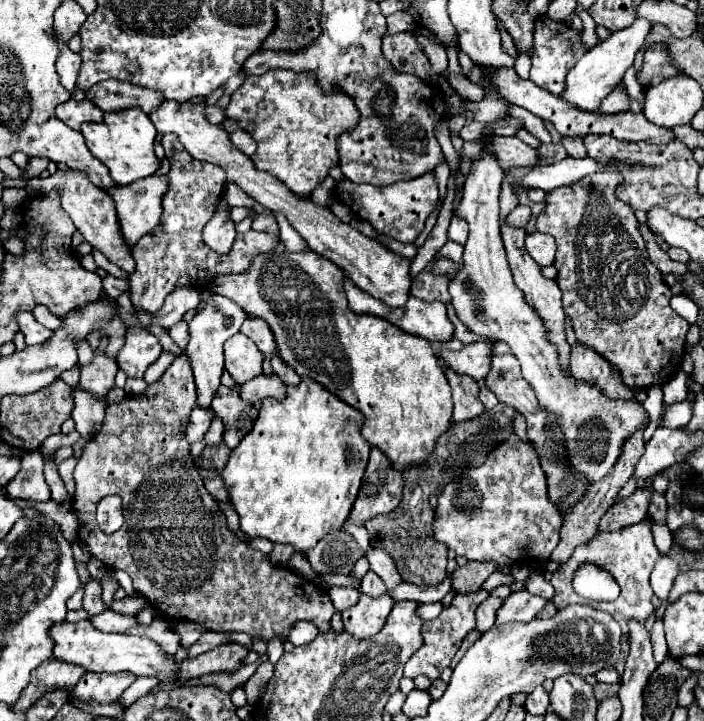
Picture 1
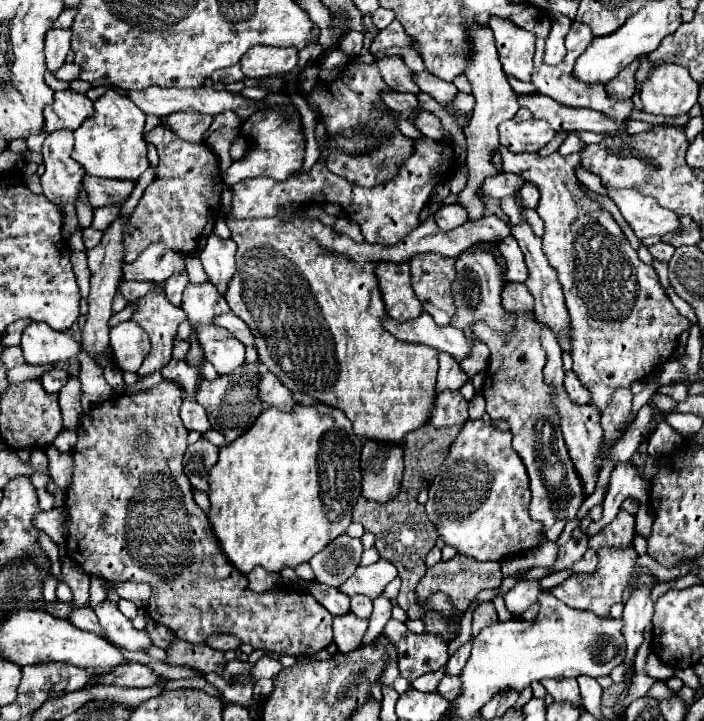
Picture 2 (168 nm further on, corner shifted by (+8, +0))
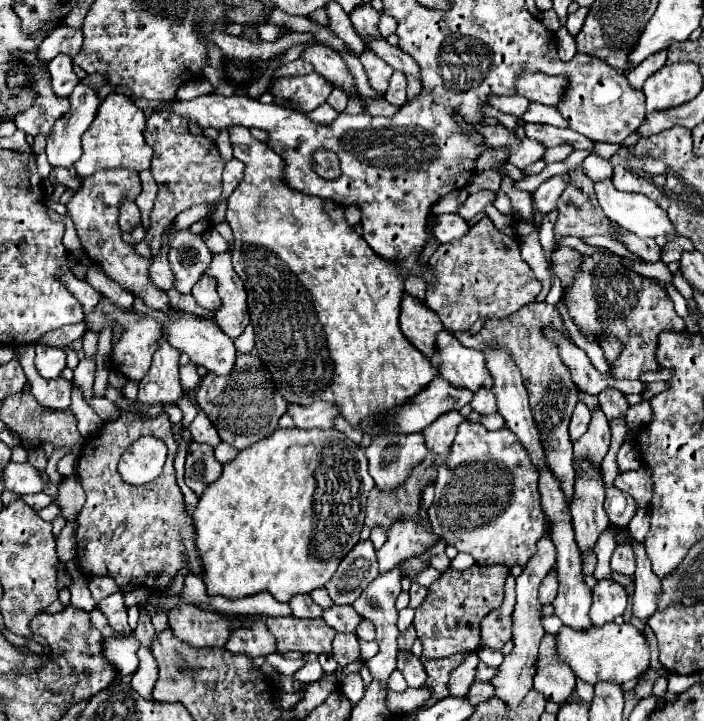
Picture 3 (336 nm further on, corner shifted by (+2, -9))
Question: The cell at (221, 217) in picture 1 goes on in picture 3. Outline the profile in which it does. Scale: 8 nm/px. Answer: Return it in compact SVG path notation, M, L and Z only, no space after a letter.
M220 252L214 254L206 276L218 284L218 294L222 298L222 308L214 314L222 332L230 338L236 338L248 326L248 308L246 308L246 292L240 276L232 268L232 254Z

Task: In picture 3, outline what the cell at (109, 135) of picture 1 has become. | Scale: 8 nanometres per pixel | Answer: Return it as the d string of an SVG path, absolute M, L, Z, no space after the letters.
M110 92L102 104L98 106L98 114L90 128L82 134L82 158L74 164L74 170L80 178L88 178L98 170L114 170L114 168L128 168L134 172L144 172L150 168L152 162L152 148L144 142L144 128L146 118L144 112L124 94Z

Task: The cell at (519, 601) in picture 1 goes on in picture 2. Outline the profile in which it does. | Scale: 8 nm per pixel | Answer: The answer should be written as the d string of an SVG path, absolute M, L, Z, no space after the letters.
M520 581L516 587L504 597L504 603L512 615L520 615L532 603L538 601L538 593L542 591L538 581Z

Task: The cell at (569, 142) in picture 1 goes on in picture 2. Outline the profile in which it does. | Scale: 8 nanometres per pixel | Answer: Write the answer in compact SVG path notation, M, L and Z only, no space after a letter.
M561 131L556 133L555 137L542 149L538 151L540 156L547 156L547 154L552 154L559 149L561 144L569 136L570 132Z

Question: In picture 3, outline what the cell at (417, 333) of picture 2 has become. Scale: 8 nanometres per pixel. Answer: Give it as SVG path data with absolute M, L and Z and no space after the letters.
M438 332L432 362L446 368L446 380L458 388L470 388L472 392L476 392L480 386L492 388L492 376L486 368L484 354L462 346L450 332Z

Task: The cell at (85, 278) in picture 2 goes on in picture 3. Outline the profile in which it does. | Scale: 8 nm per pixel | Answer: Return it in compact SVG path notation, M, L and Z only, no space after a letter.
M87 330L83 336L83 351L85 353L86 358L90 358L90 356L95 356L97 354L97 345L98 345L98 334Z

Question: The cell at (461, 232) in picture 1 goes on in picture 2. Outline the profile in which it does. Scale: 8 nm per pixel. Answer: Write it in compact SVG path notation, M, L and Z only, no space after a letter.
M440 205L440 209L434 213L436 225L442 231L450 231L460 227L464 221L468 221L468 211L464 211L464 207L456 205Z

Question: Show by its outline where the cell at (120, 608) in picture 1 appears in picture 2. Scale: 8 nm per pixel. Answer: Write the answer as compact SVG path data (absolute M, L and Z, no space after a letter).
M90 577L90 605L96 607L96 603L102 603L106 599L106 581Z

